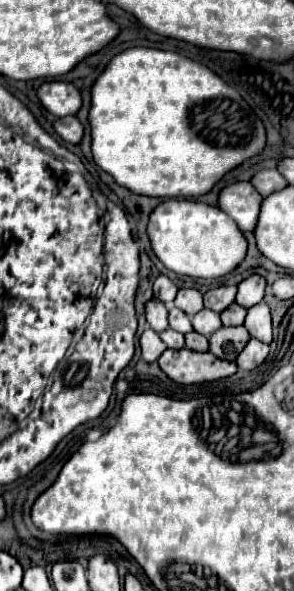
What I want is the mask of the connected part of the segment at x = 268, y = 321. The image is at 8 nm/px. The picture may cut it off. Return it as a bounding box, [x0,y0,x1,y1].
[244,303,272,343]

